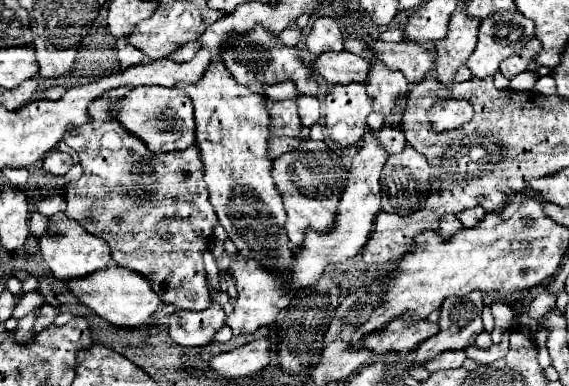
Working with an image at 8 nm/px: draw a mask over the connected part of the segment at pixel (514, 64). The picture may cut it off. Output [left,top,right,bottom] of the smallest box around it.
[500,38,542,79]

